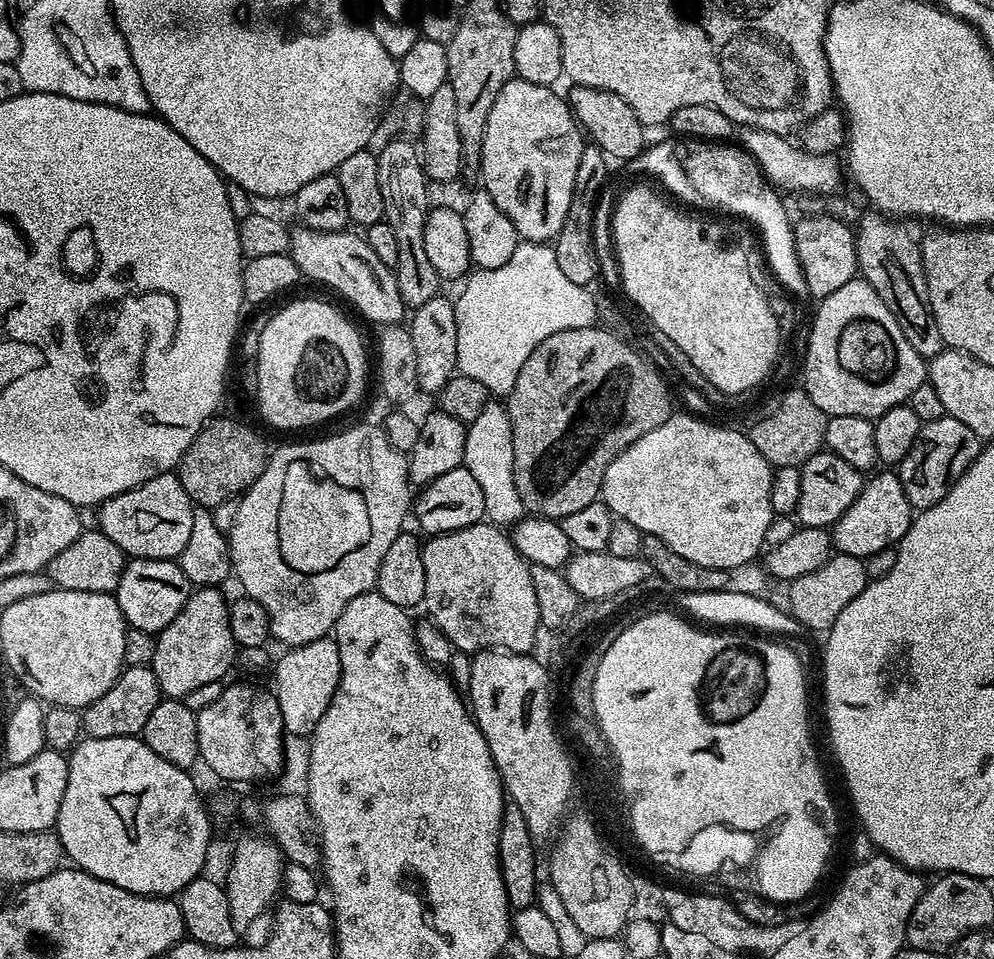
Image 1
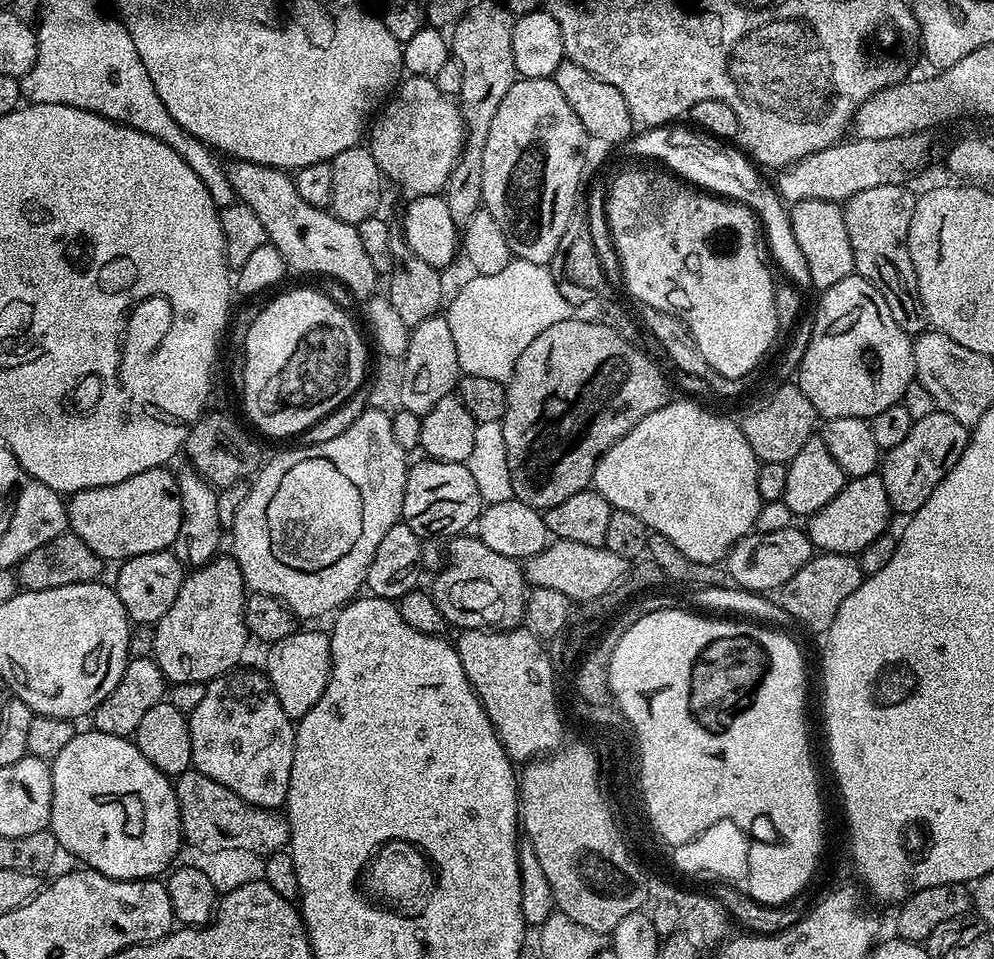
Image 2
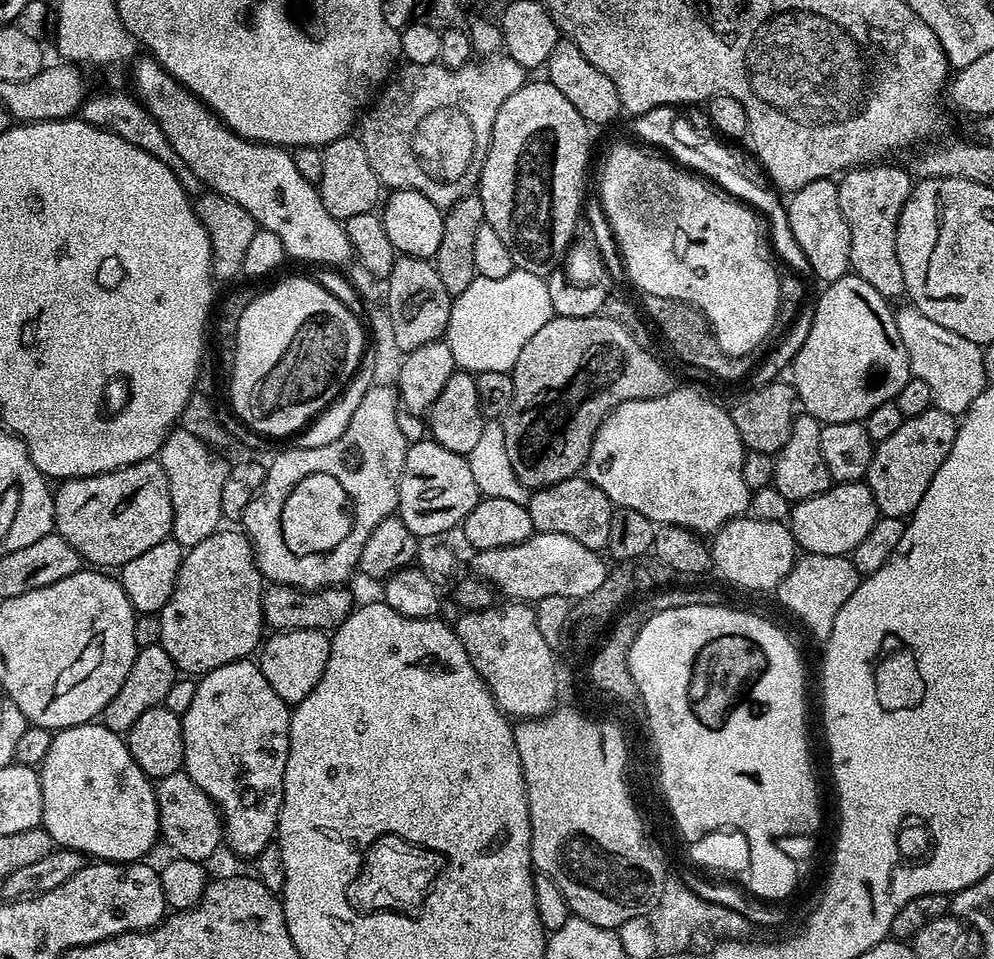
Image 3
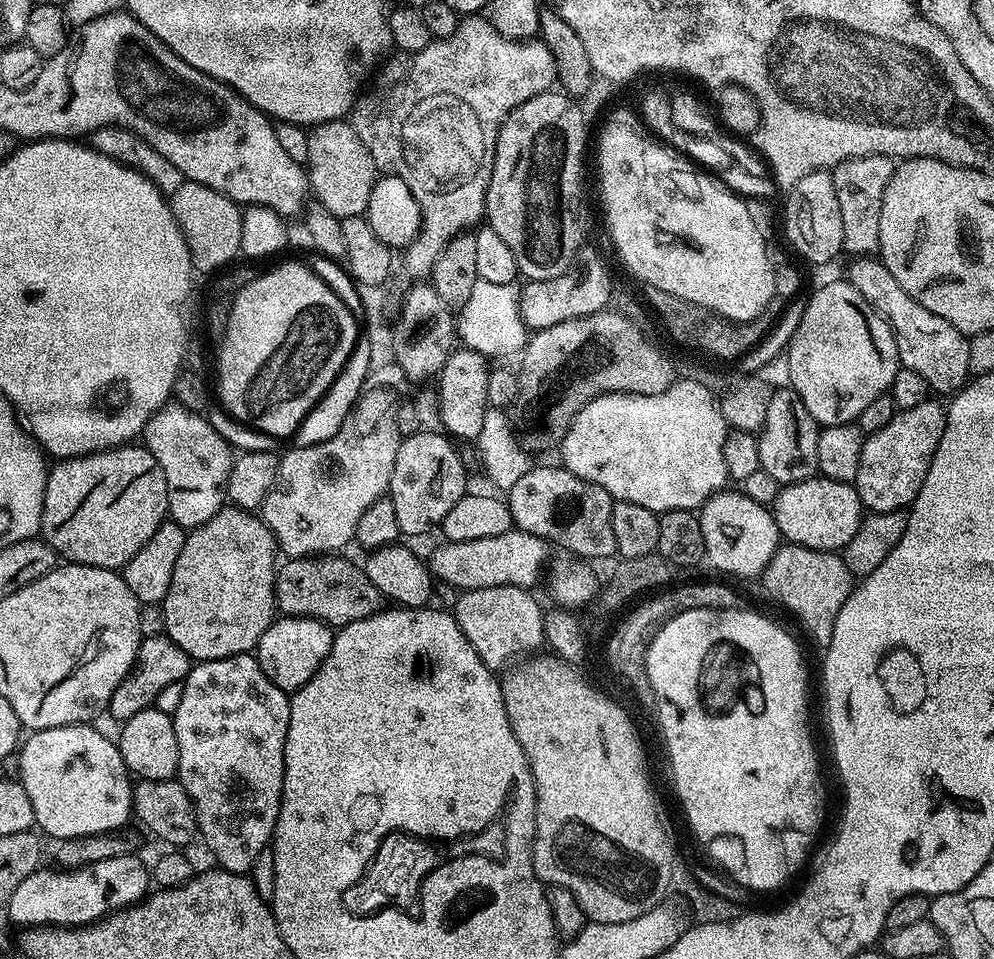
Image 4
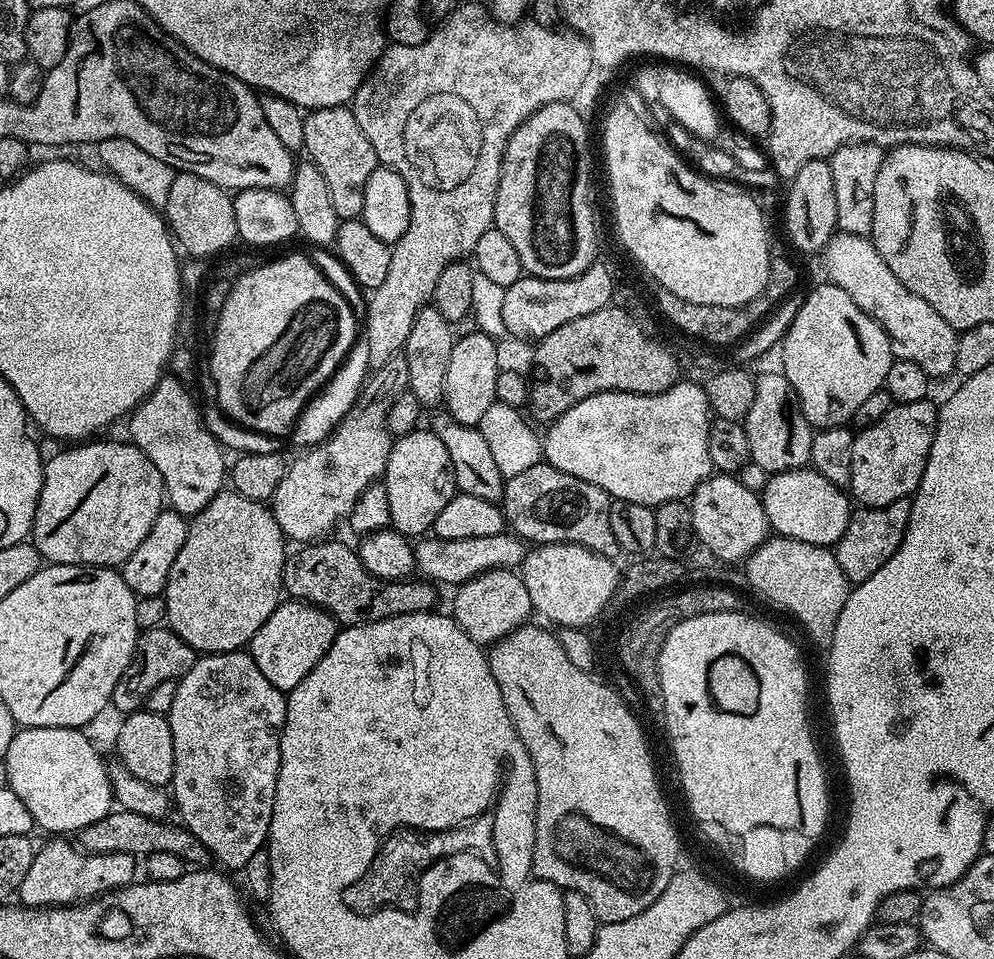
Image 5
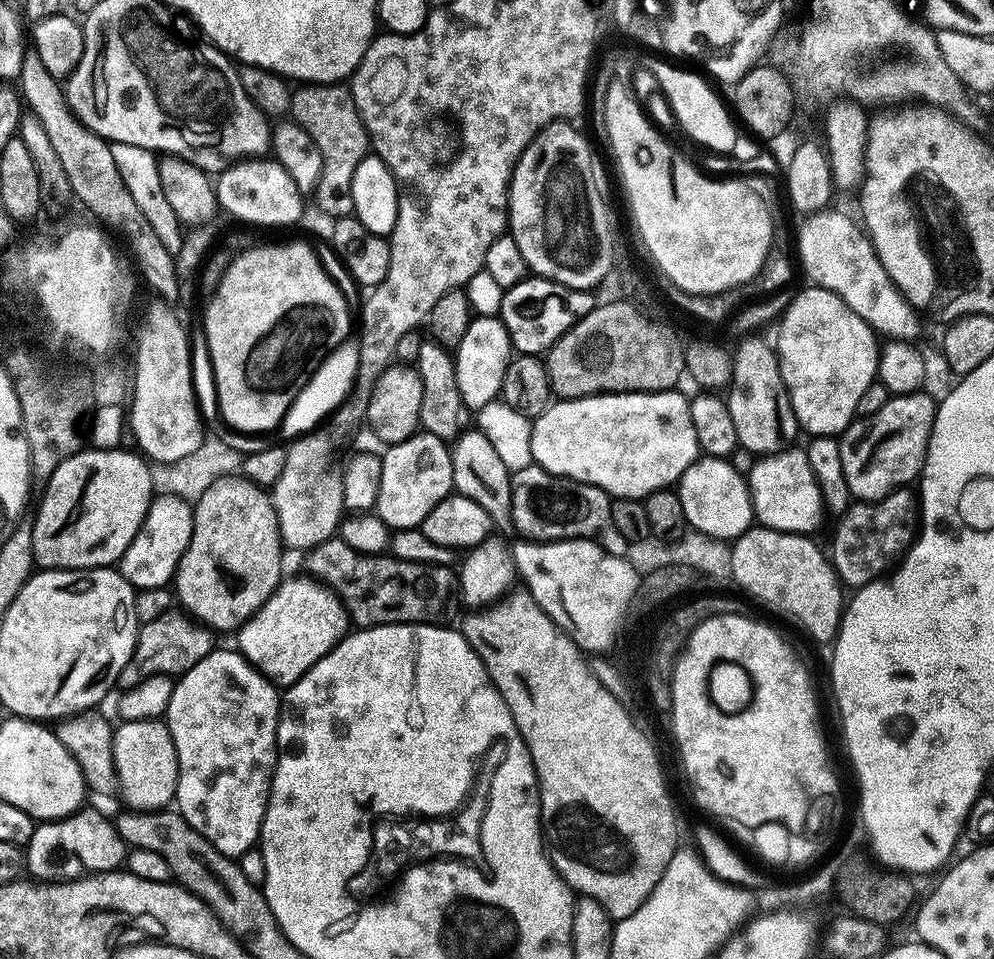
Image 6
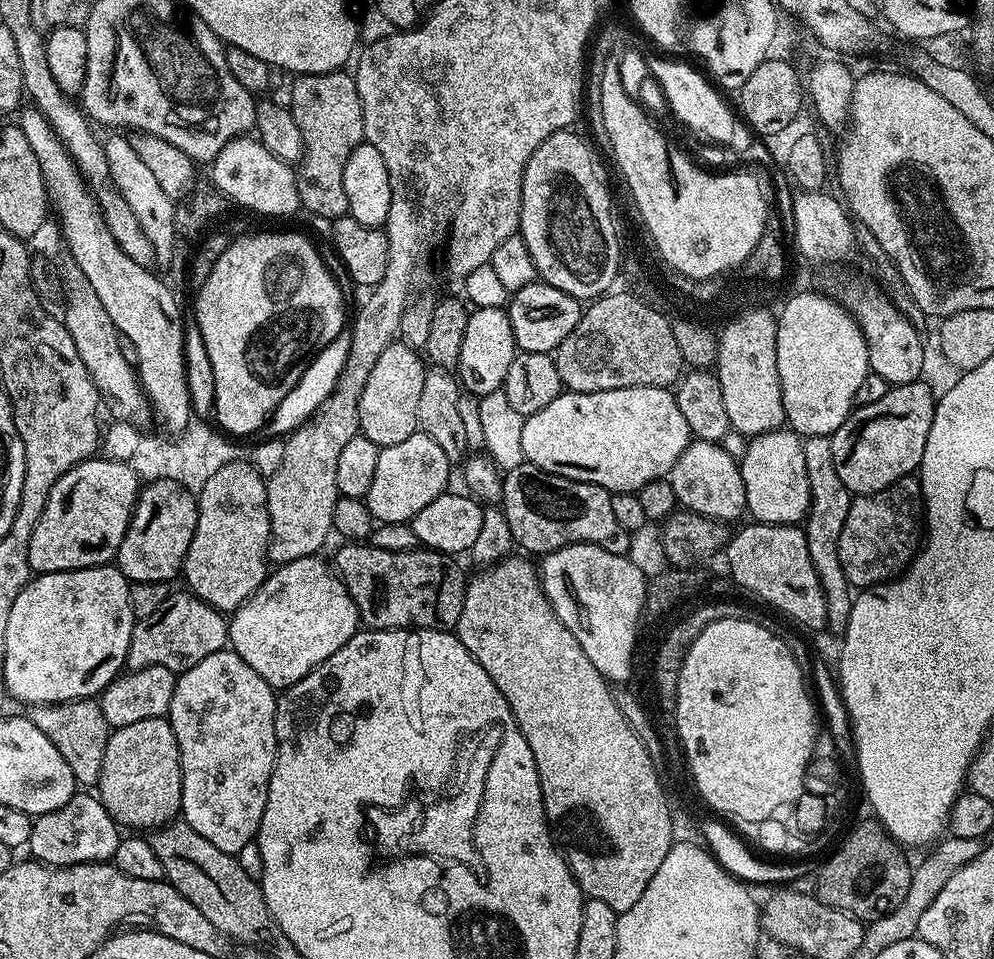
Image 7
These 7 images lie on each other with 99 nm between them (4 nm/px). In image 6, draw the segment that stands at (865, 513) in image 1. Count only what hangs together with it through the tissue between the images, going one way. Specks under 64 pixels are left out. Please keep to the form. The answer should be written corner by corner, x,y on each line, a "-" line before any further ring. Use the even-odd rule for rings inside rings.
793,446
783,452
759,457
746,479
752,492
752,510
755,519
763,527
773,528
779,532
812,534
823,522
826,501
808,461
807,451
803,447

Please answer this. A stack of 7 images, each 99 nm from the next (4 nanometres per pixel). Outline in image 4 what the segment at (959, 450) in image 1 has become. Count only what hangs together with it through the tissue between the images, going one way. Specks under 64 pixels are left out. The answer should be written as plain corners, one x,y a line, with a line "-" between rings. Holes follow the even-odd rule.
930,398
926,402
922,402
922,406
914,406
913,408
901,408
897,411
894,418
890,418
890,422
886,422
886,426
882,426
882,430
867,433
864,437
864,445
862,446
862,462
858,466
858,474
854,481
854,487
858,498
864,503
865,509
869,513
873,512
898,512
907,509
914,502
914,498
918,494
918,490
922,490
922,482
926,482
926,470
930,470
930,462
934,458
934,450
938,450
938,442
942,442
942,430
946,430
946,422
948,414
945,405
939,404
939,399

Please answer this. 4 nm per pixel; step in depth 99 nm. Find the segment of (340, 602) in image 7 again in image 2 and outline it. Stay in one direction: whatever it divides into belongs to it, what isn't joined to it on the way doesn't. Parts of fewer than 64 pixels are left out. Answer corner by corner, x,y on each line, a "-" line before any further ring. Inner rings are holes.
297,630
282,642
271,645
267,649
268,668
266,675
274,694
278,694
278,702
282,702
282,710
286,710
288,717
294,722
307,714
310,706
322,698
326,690
326,682
332,673
332,651
330,639
320,632
304,632

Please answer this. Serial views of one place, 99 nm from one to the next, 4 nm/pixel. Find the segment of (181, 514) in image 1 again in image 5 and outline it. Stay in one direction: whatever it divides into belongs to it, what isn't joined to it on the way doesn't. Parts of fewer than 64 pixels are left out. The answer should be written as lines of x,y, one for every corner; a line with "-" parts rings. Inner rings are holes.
99,440
80,442
65,447
68,449
57,456
47,457
30,540
48,564
123,565
130,554
142,546
142,538
150,534
154,518
158,518
165,507
166,489
162,474
158,474
158,466
154,466
154,462
150,462
150,458
131,442
115,444
112,440

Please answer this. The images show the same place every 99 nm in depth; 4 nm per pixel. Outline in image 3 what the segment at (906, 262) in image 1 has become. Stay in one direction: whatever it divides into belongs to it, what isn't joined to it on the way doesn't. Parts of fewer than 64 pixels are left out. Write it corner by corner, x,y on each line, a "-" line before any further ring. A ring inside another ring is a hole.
872,162
867,166
849,168
839,177
838,206
842,206
842,218
850,226
850,268
861,276
878,294
886,298
905,295
902,266
896,253
896,223
902,206
912,192
914,176
911,171
896,164

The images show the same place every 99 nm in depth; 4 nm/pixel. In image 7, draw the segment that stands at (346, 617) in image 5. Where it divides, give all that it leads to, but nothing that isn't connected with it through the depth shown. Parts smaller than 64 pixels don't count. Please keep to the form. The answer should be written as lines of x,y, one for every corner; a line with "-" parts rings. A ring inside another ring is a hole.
344,542
336,552
334,571
356,604
361,625
368,630
385,628
455,629
462,618
466,575
451,555
417,546
405,552
378,550
364,542

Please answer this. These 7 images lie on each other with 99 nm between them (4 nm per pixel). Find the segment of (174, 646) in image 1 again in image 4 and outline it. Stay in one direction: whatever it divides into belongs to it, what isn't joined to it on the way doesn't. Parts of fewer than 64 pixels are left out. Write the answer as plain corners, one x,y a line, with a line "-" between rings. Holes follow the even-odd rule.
225,506
220,509
218,514
214,514
214,518
210,518
210,522
191,529
185,535
182,554
178,554
178,562
174,562
174,574
170,578
170,590
162,601
162,607
164,609
164,617
166,618
165,633
186,653
189,661
199,662
202,660
230,658
243,652
251,653
255,649
257,642
262,638
262,634
266,634
266,630
278,616
276,607
276,570
278,559
276,560
276,556
278,557
278,545
276,539
272,536
272,532
264,525
264,521
259,515
245,512
243,508

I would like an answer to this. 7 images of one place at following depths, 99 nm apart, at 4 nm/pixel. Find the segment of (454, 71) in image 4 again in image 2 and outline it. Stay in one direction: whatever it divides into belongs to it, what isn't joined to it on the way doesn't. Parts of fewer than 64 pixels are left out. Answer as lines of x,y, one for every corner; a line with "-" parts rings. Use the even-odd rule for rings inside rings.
433,77
401,79
394,95
371,121
366,144
371,148
381,173
401,184
408,194
430,196
439,193
447,185
464,149
464,119
459,103
442,94

